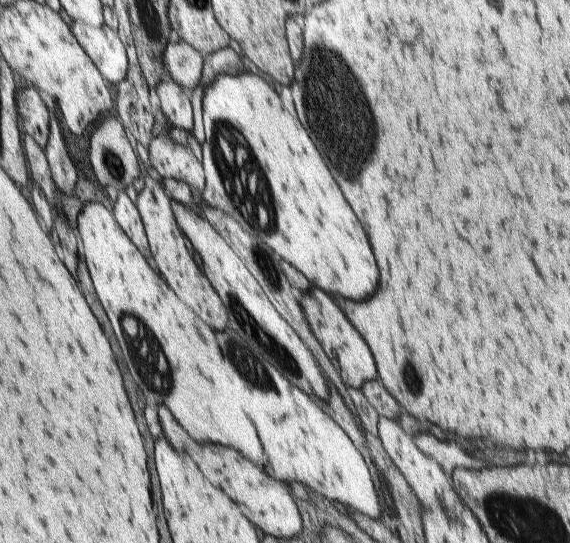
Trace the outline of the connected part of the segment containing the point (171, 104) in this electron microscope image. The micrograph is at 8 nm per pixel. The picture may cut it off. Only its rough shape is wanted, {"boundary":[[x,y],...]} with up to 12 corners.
{"boundary":[[169,76],[157,85],[161,111],[190,133],[190,97]]}

